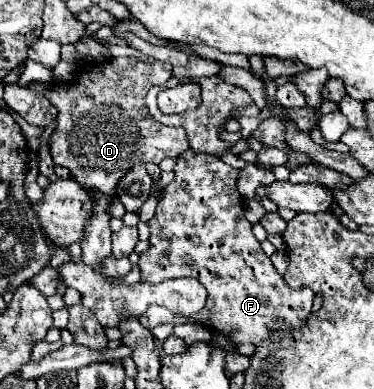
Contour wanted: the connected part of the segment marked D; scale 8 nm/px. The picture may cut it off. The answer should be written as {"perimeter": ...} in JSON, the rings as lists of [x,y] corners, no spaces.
{"perimeter":[[[113,57],[109,61],[103,63],[95,63],[89,69],[81,69],[79,75],[65,85],[55,85],[51,87],[51,91],[47,93],[51,103],[57,107],[59,115],[57,115],[57,127],[51,133],[49,139],[49,153],[53,157],[53,161],[61,167],[67,167],[71,171],[71,175],[75,177],[75,181],[83,187],[95,187],[99,189],[99,193],[95,195],[97,205],[95,205],[95,215],[91,219],[91,223],[87,223],[85,227],[85,239],[81,241],[83,247],[83,263],[87,263],[91,269],[95,269],[97,273],[101,273],[101,263],[103,259],[111,257],[111,229],[109,229],[109,199],[115,197],[115,185],[117,181],[131,169],[131,165],[135,163],[161,163],[161,159],[165,157],[179,157],[183,151],[189,149],[187,143],[187,133],[183,129],[177,127],[167,127],[167,125],[159,125],[155,119],[151,119],[149,109],[145,107],[143,97],[147,95],[147,91],[151,87],[157,85],[157,81],[167,81],[171,77],[171,65],[157,61],[155,65],[147,65],[141,63],[139,59],[133,57]]]}

